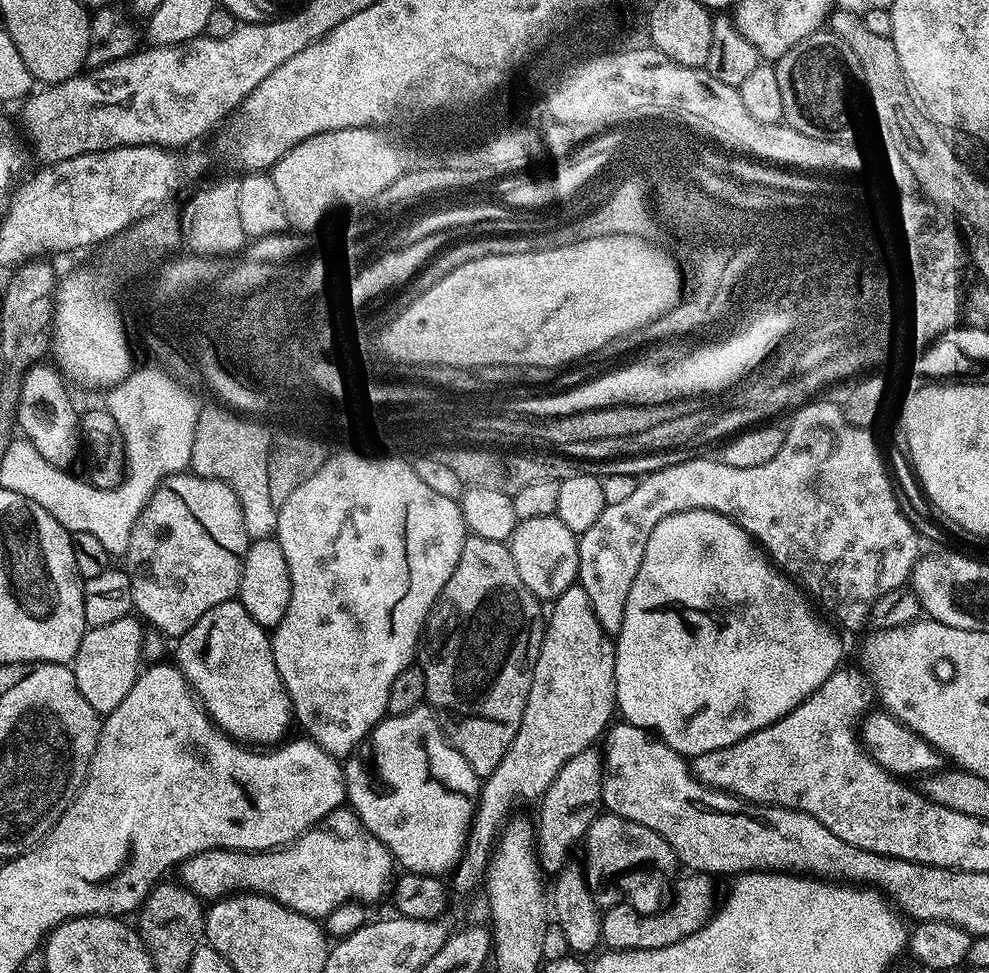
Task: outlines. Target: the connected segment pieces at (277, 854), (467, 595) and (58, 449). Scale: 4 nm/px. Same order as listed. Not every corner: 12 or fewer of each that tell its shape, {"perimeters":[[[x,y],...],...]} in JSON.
{"perimeters":[[[313,826],[270,852],[215,848],[179,883],[269,896],[303,916],[371,906],[392,856],[362,826]],[[469,535],[418,645],[426,704],[487,778],[546,612],[511,547]],[[55,367],[20,382],[16,426],[46,462],[68,470],[80,416]]]}

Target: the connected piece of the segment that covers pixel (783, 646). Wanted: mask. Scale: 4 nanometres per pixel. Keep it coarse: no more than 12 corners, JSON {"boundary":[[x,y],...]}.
{"boundary":[[714,510],[654,526],[616,707],[685,758],[810,698],[844,644]]}

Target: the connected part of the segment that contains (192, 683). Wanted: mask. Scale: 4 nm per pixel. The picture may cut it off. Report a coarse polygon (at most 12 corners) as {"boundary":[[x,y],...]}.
{"boundary":[[233,598],[175,641],[212,723],[276,746],[292,699],[269,633]]}

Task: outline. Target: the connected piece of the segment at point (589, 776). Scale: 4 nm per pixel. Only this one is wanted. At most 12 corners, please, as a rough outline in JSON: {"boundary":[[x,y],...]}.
{"boundary":[[595,747],[574,754],[539,797],[543,871],[601,815],[606,769]]}

